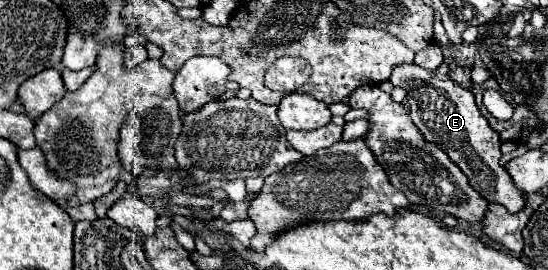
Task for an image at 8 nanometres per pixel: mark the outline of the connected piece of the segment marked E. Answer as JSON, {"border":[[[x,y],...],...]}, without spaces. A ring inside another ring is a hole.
{"border":[[[409,63],[393,69],[389,81],[407,91],[409,115],[413,123],[419,127],[419,131],[427,141],[439,145],[449,155],[449,159],[467,175],[469,185],[477,189],[477,193],[481,193],[489,203],[497,201],[505,205],[511,213],[521,211],[521,207],[525,207],[525,199],[521,191],[513,185],[513,179],[509,177],[505,167],[499,163],[501,157],[499,133],[491,129],[487,119],[479,113],[473,93],[453,83],[447,77],[447,71],[449,67],[441,65],[437,73],[431,75],[429,71],[417,67],[415,63]]]}

